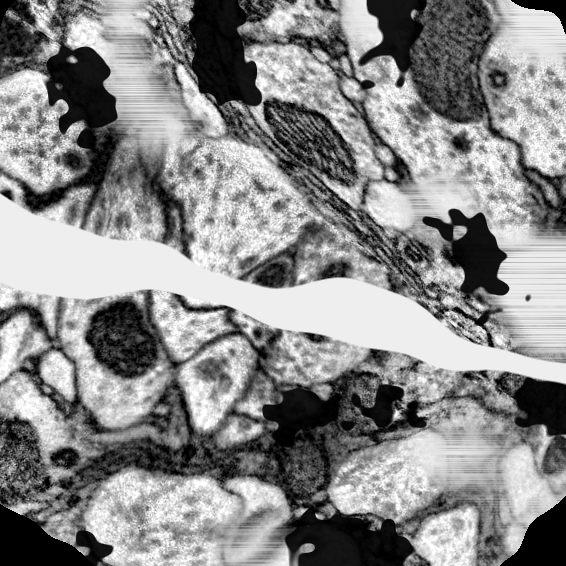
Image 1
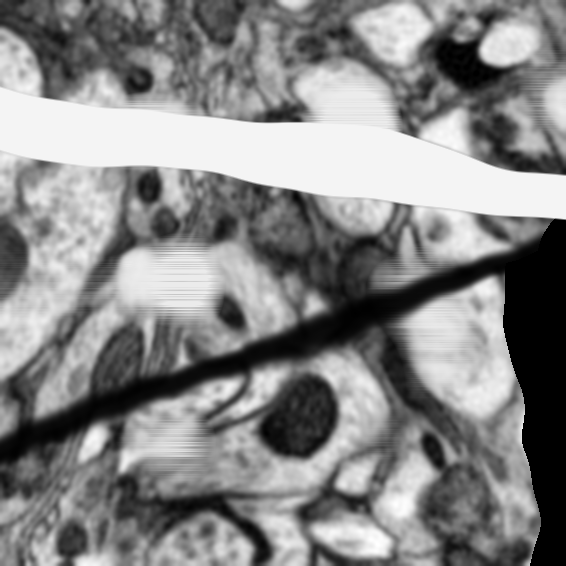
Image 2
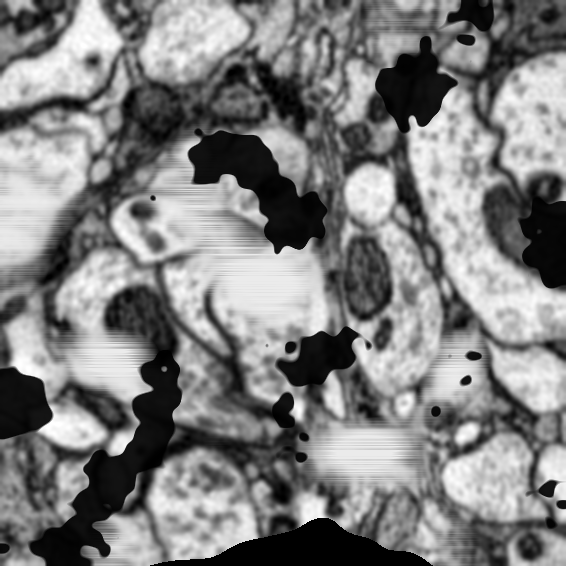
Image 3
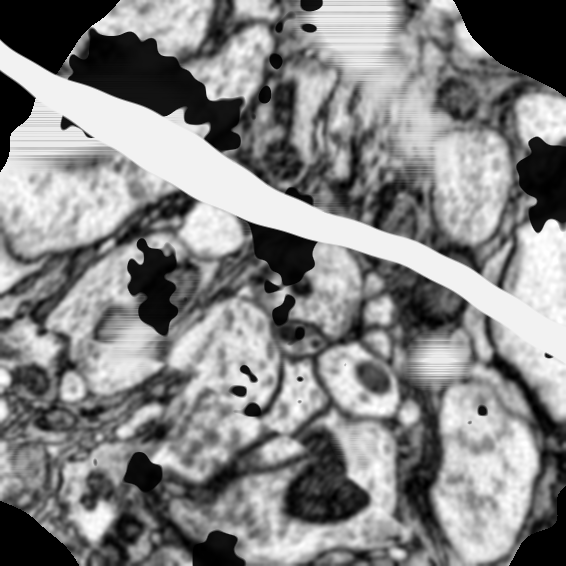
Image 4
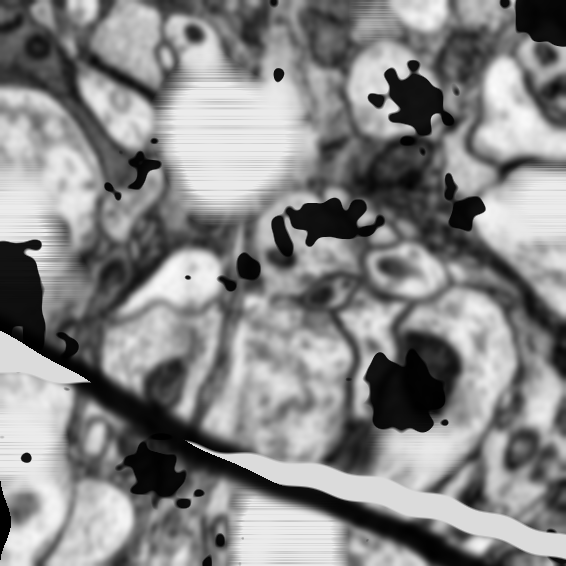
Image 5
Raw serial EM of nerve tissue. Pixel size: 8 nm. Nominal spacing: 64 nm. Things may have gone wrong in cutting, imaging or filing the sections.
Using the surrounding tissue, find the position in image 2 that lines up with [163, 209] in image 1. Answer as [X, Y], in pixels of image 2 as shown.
[211, 432]

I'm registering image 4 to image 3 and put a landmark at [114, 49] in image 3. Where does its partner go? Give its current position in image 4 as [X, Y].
[515, 241]

